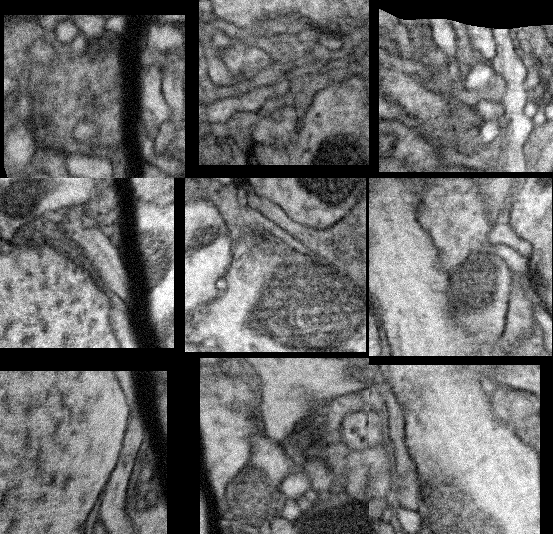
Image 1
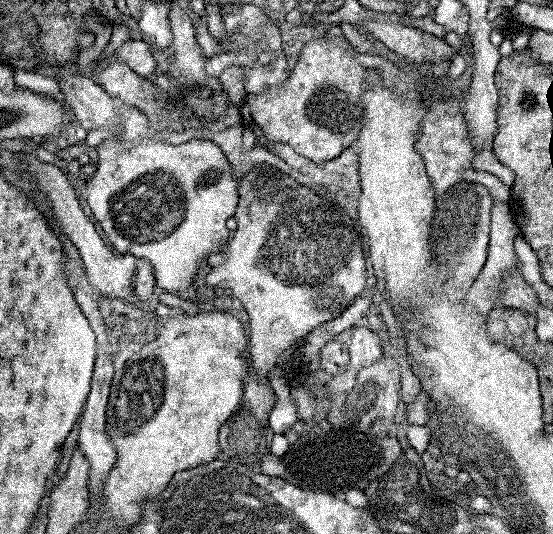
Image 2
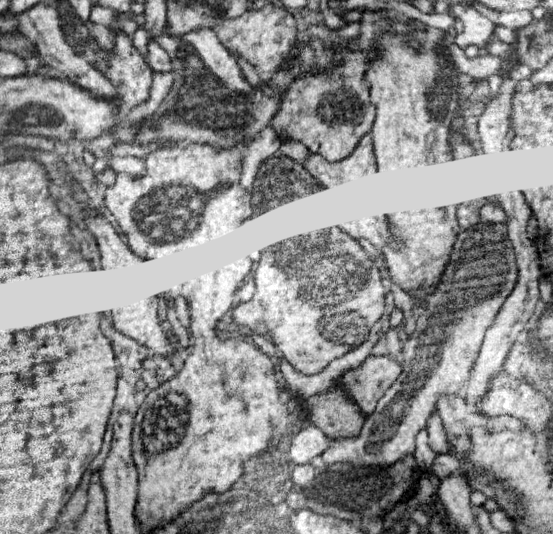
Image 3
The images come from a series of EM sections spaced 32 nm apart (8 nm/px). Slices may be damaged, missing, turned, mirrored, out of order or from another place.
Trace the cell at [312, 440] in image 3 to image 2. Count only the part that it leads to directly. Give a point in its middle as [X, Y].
[284, 417]

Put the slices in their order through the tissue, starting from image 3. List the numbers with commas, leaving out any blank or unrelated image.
3, 2, 1

